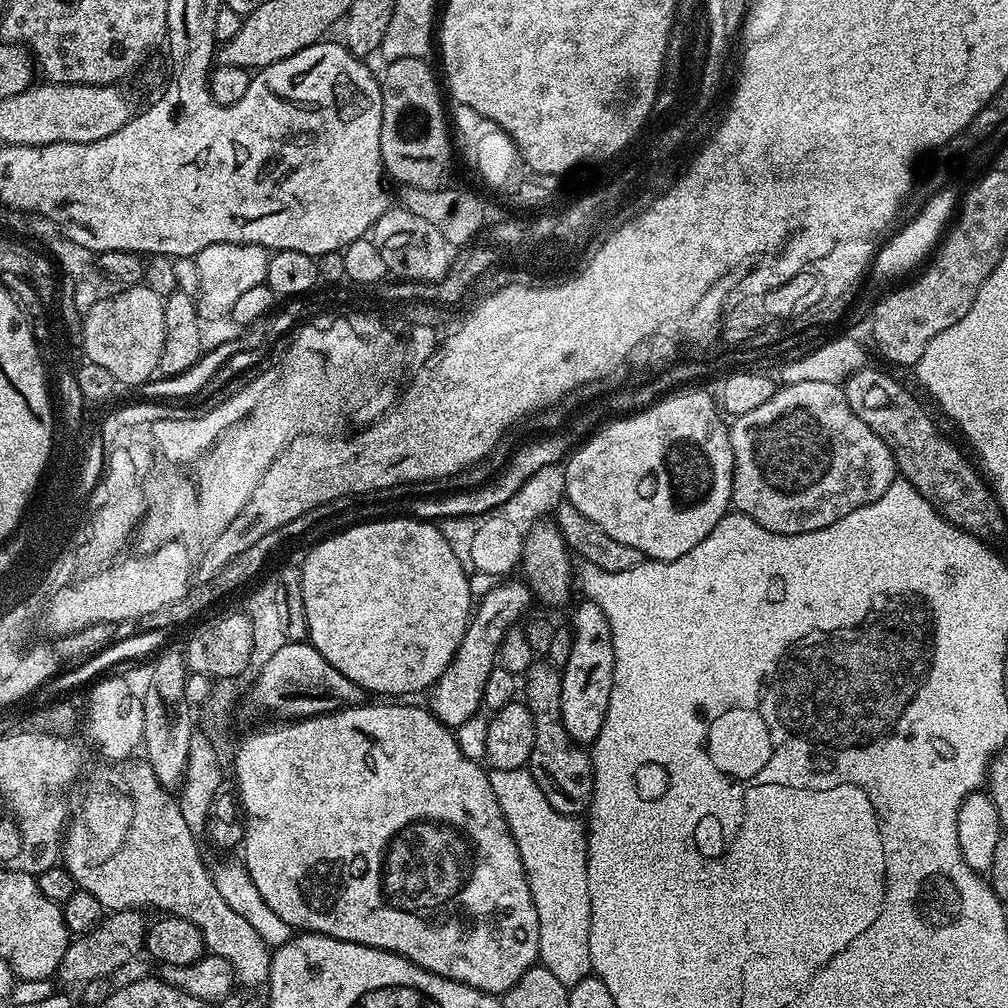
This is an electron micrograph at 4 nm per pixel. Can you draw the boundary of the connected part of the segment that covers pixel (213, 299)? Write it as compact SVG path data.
M212 243L194 258L198 266L199 290L196 295L201 321L231 315L234 301L251 287L266 282L269 251L257 244Z

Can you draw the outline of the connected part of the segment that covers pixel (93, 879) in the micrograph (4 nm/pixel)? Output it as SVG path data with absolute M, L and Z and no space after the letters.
M131 758L104 767L108 768L94 773L88 784L88 801L71 813L62 845L63 867L74 878L77 889L94 894L109 913L148 910L153 904L161 908L161 913L194 922L202 934L205 949L211 955L226 958L241 985L249 984L252 988L267 985L272 952L268 944L258 938L254 926L234 914L222 894L218 894L209 865L200 857L197 833L192 832L190 826L186 826L186 818L182 818L179 799L160 784L154 770L143 759Z

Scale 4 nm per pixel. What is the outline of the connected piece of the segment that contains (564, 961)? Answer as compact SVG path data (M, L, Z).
M527 767L518 770L493 771L488 781L518 848L522 870L530 888L530 898L534 900L534 910L538 912L539 963L546 970L550 970L550 974L554 974L558 982L569 986L577 984L583 976L592 972L588 941L590 938L590 886L588 885L588 838L585 825L577 817L567 816L554 810L554 806L546 802L546 794L538 790L538 782L534 782Z

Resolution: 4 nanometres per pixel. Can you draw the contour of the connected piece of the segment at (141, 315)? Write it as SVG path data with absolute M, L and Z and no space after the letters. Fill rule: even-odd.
M129 285L114 296L96 301L83 317L82 347L87 361L108 370L117 383L139 387L148 382L159 369L162 344L165 342L164 300L148 285Z

